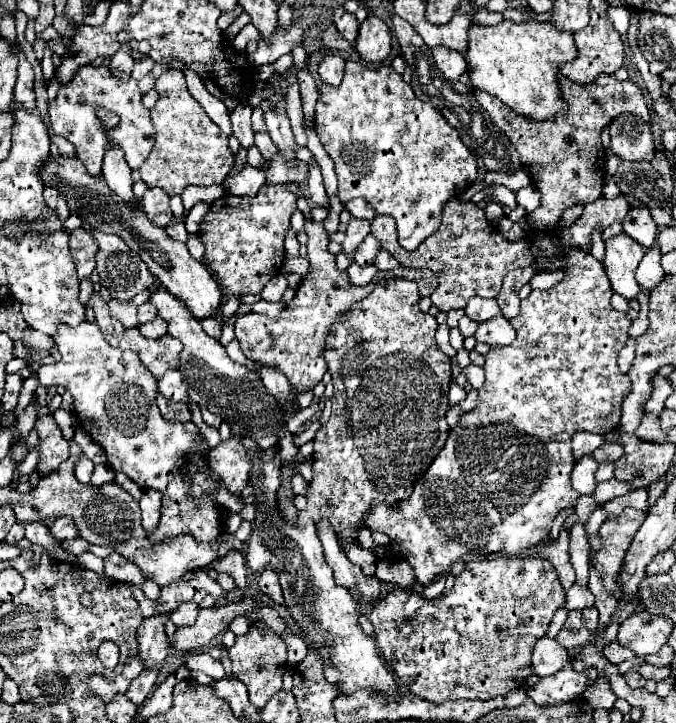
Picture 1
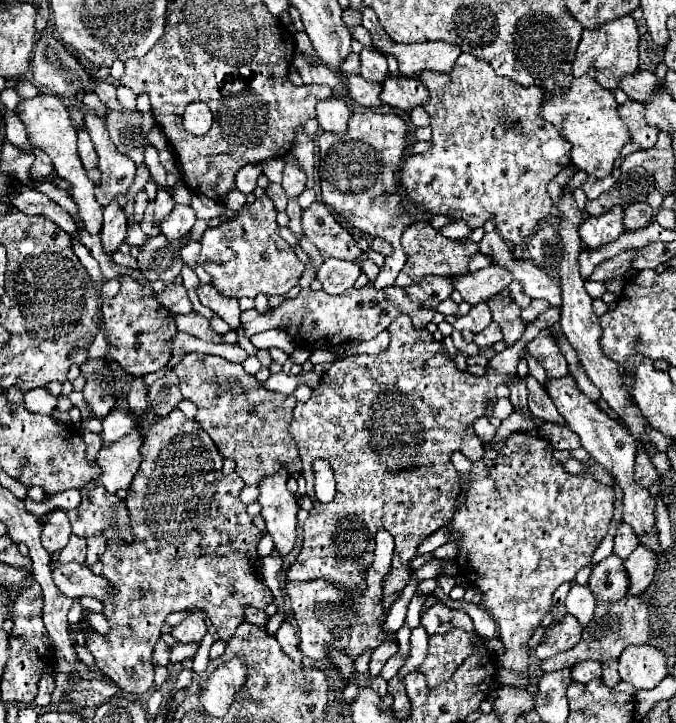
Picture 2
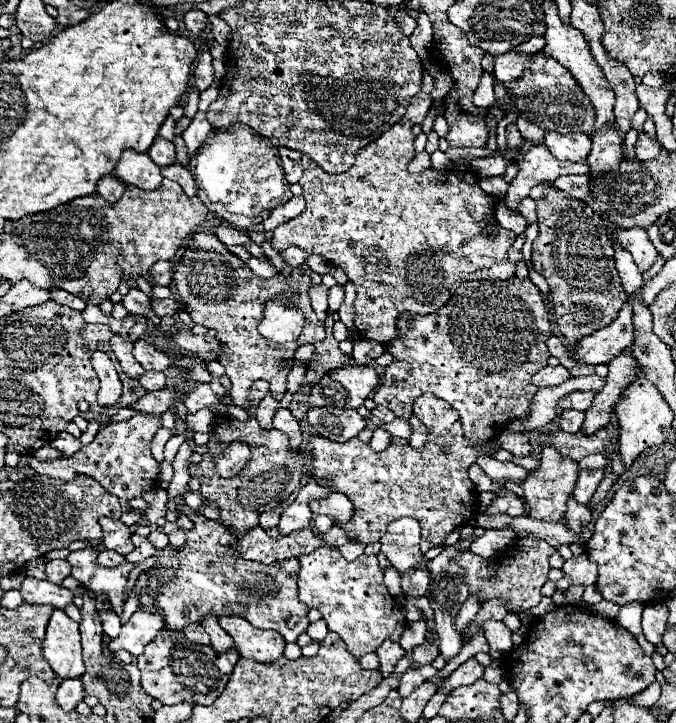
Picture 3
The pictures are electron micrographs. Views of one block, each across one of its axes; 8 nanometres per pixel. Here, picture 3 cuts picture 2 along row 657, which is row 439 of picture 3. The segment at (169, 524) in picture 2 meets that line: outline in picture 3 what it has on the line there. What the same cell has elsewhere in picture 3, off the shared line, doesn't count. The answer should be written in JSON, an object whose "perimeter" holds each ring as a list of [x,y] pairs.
{"perimeter":[[[136,414],[130,420],[100,426],[96,440],[92,440],[88,446],[84,446],[80,452],[76,452],[70,458],[58,458],[54,462],[38,462],[36,458],[30,458],[28,466],[34,468],[38,474],[58,478],[64,482],[70,482],[82,474],[92,476],[102,486],[106,486],[106,490],[110,490],[110,494],[120,498],[122,512],[128,514],[134,510],[130,506],[130,500],[144,496],[148,490],[152,490],[156,486],[156,480],[158,480],[156,476],[160,474],[160,462],[152,458],[150,442],[160,426],[162,426],[162,420],[158,414],[146,414],[146,416]]]}

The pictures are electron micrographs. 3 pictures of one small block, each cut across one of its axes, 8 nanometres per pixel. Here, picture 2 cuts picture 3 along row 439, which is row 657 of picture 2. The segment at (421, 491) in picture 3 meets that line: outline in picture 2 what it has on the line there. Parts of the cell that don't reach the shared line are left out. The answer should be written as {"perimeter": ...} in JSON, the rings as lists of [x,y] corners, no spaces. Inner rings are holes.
{"perimeter":[[[378,530],[376,534],[376,550],[374,562],[366,572],[366,590],[338,590],[324,580],[310,582],[286,582],[286,596],[292,602],[292,614],[300,630],[300,650],[312,660],[326,658],[330,646],[346,652],[352,658],[358,658],[364,650],[376,648],[382,644],[384,636],[394,636],[392,632],[382,632],[382,622],[386,620],[380,598],[382,598],[382,578],[390,568],[394,550],[394,540],[386,530]],[[452,630],[442,636],[430,636],[430,654],[418,668],[420,672],[424,672],[428,688],[434,688],[448,680],[476,646],[476,636],[464,630]]]}

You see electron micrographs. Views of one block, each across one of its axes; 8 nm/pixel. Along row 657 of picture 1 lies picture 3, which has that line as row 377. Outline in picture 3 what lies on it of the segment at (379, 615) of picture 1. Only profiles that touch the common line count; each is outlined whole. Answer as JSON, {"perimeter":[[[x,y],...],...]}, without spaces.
{"perimeter":[[[508,278],[508,280],[474,280],[462,282],[454,296],[436,312],[428,316],[404,312],[398,316],[398,338],[386,344],[386,352],[394,356],[392,364],[384,368],[382,384],[374,392],[372,400],[376,404],[386,406],[398,418],[408,420],[412,416],[412,404],[418,396],[430,392],[442,400],[446,400],[452,408],[460,412],[460,420],[464,426],[464,436],[478,442],[494,440],[502,432],[494,432],[498,426],[508,424],[516,416],[528,416],[530,404],[538,386],[530,382],[532,374],[542,370],[550,356],[546,348],[546,340],[550,336],[550,322],[544,318],[544,302],[540,298],[540,290],[524,278]]]}

